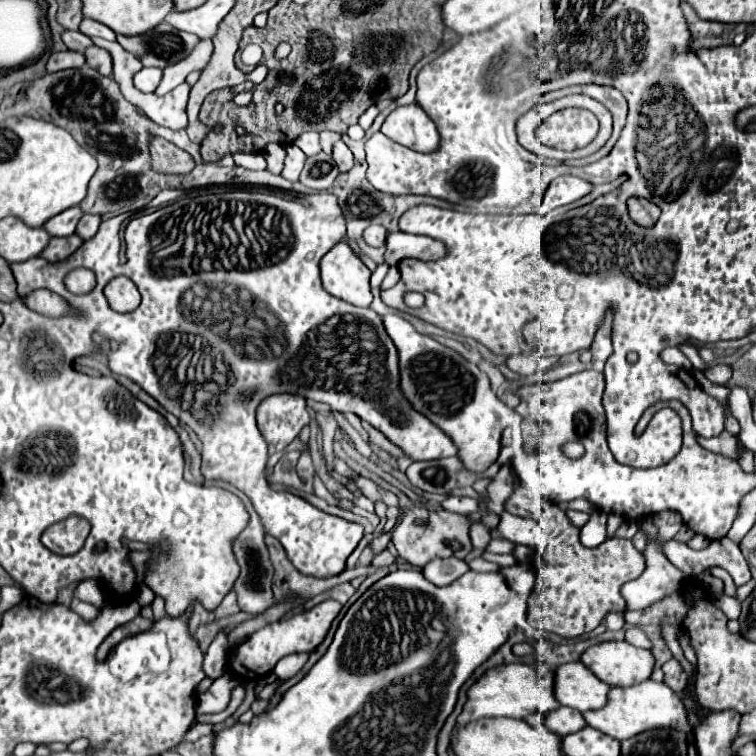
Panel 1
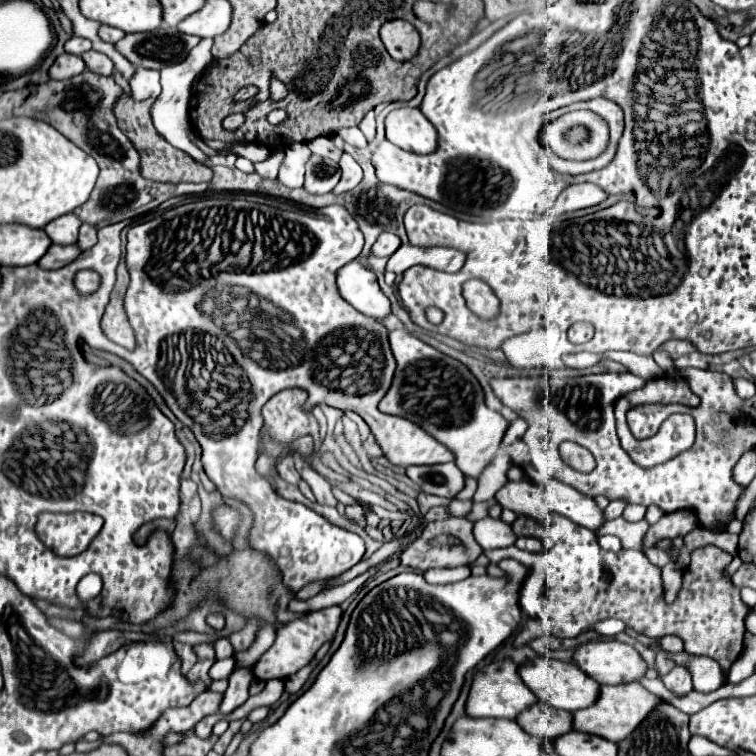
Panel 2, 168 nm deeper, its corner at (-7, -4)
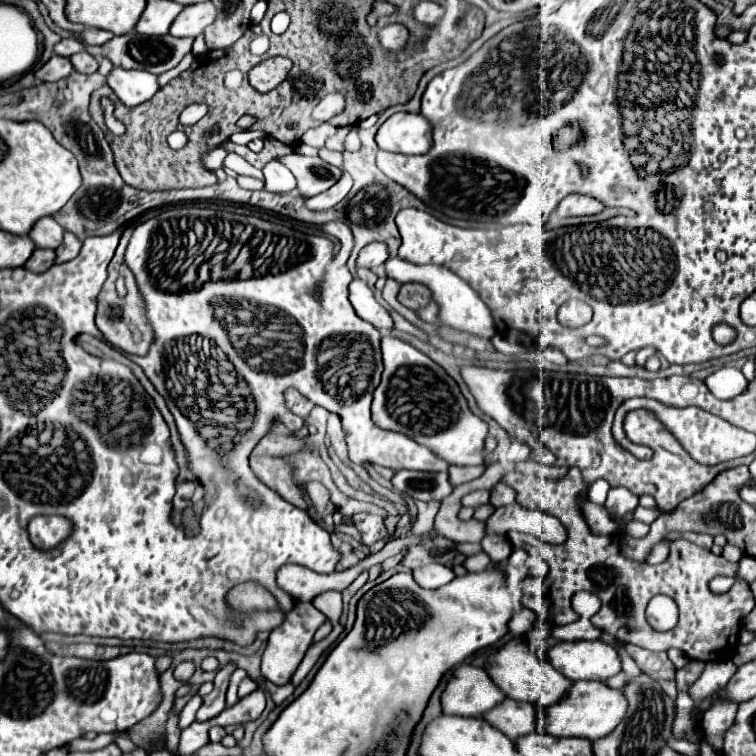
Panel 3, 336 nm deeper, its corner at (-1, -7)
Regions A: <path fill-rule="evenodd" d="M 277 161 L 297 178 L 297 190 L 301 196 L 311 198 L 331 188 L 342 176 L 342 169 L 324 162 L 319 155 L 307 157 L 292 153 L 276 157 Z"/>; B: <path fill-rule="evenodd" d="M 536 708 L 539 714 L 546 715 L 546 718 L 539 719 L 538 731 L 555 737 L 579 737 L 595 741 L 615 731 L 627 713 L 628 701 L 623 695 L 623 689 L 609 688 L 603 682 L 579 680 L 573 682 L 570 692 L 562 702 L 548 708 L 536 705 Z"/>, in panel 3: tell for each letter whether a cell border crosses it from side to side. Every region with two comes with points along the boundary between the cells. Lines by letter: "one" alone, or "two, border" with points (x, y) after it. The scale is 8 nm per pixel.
A: one
B: one

